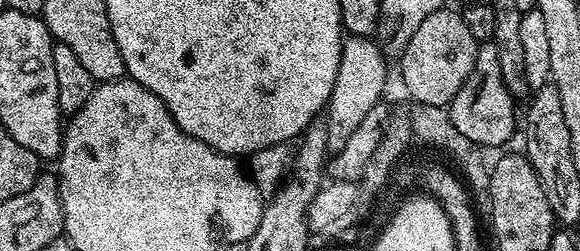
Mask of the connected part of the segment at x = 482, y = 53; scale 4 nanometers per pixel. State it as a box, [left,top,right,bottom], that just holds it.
[447,41,518,148]

